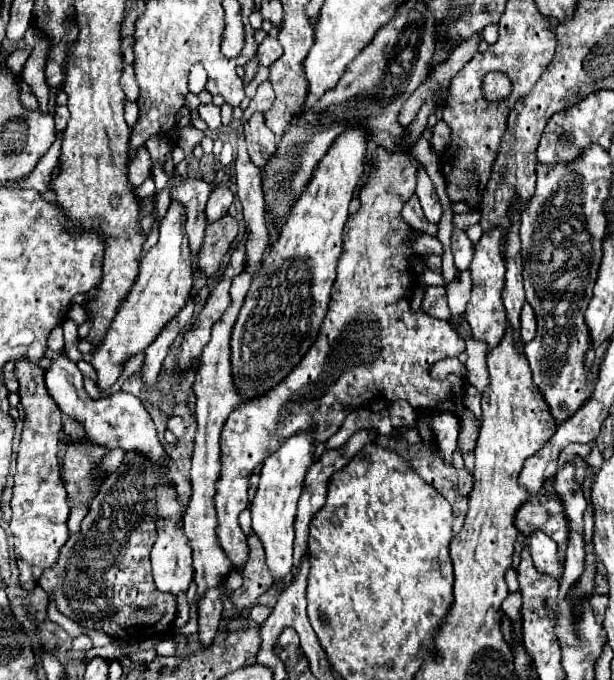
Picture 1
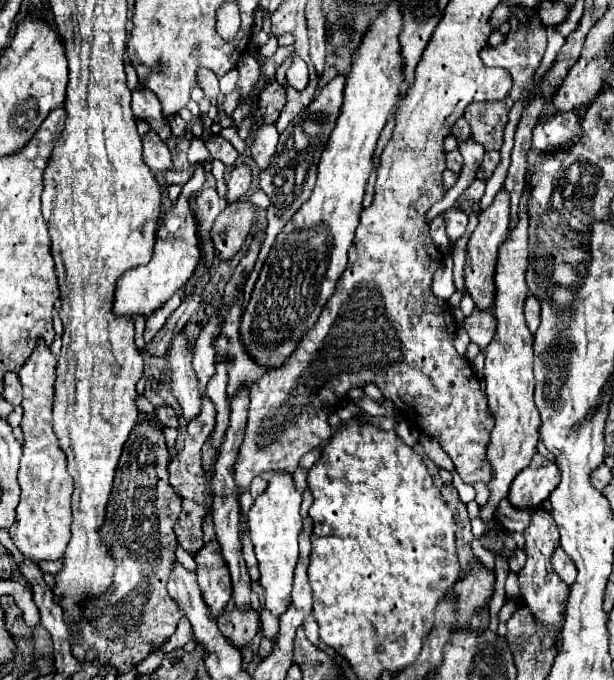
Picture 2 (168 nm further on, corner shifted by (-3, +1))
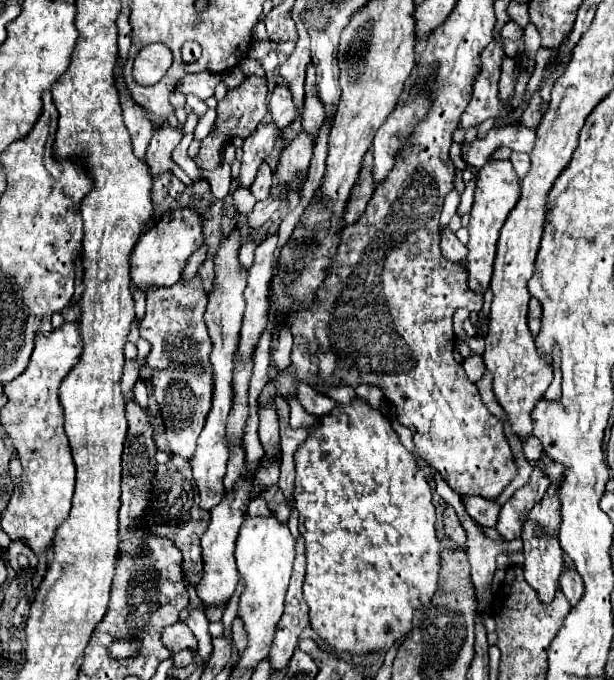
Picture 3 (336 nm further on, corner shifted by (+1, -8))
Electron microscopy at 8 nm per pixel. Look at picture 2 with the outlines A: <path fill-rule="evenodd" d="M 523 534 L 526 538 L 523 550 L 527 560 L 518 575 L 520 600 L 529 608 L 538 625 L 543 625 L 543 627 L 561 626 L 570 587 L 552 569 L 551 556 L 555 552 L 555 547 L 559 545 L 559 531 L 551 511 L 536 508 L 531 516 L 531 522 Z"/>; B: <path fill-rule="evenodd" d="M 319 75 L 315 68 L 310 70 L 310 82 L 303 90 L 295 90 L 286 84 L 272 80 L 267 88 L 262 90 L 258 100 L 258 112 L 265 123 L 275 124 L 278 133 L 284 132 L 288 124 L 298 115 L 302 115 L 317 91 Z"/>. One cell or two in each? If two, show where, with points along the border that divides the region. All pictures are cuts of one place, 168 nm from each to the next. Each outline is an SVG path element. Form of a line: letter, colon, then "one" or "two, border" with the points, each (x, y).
A: one
B: two, border (285, 84), (285, 101), (275, 123)

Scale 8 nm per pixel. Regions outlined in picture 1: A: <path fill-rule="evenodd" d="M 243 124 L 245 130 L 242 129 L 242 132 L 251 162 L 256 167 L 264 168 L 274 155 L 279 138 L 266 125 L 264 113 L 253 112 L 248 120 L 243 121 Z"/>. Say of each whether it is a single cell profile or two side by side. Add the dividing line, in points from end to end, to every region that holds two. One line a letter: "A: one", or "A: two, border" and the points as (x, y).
A: one

